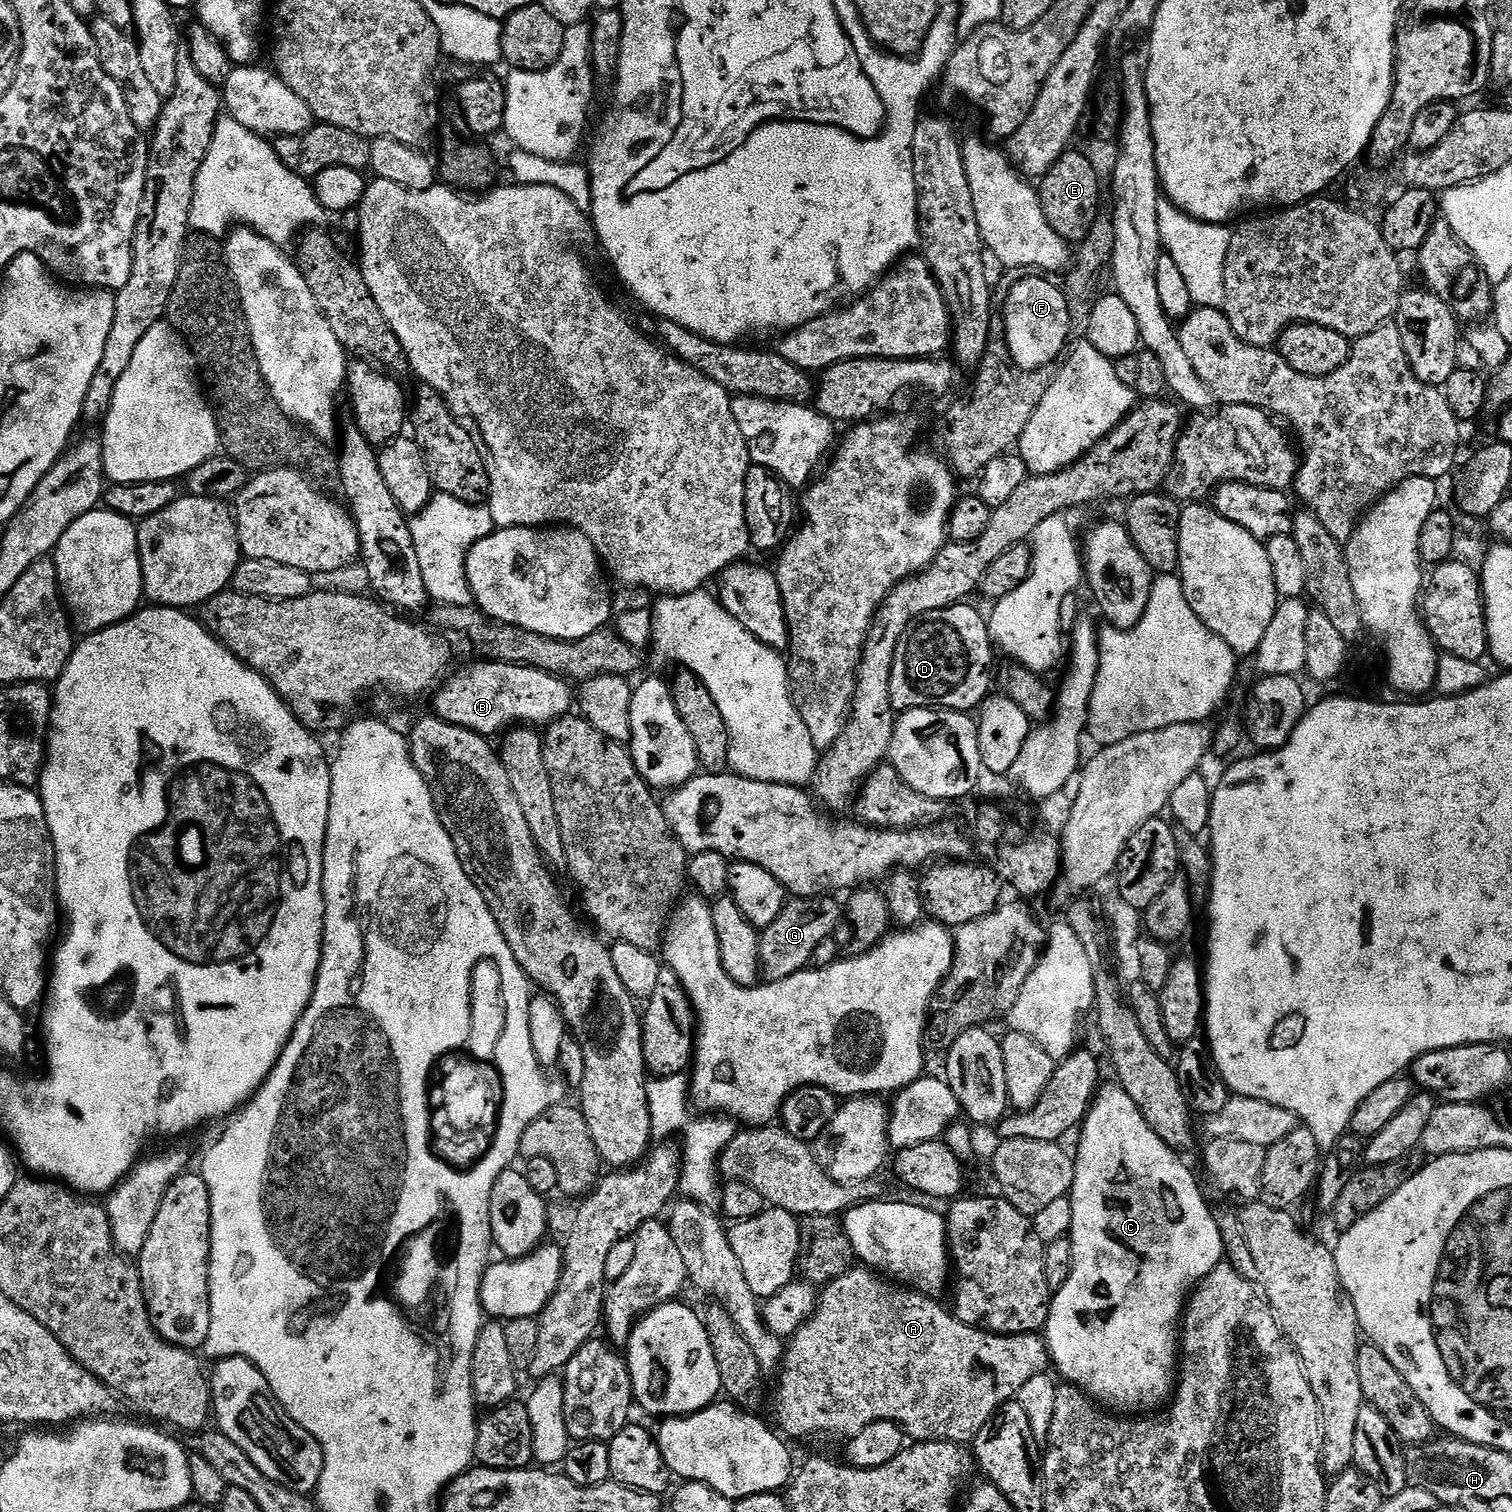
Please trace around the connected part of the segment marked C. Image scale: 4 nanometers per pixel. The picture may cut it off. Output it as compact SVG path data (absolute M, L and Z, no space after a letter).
M1119 1082L1105 1083L1096 1093L1092 1107L1088 1109L1084 1123L1079 1129L1080 1145L1074 1148L1076 1177L1072 1183L1070 1199L1074 1206L1074 1222L1070 1239L1073 1246L1072 1273L1064 1285L1054 1292L1052 1309L1042 1335L1048 1341L1051 1363L1060 1371L1059 1379L1074 1385L1087 1394L1097 1405L1111 1410L1124 1418L1140 1418L1155 1413L1169 1403L1178 1383L1178 1325L1186 1308L1190 1293L1225 1259L1219 1219L1208 1209L1196 1176L1179 1160L1178 1152L1167 1145L1143 1116L1134 1099L1130 1098Z

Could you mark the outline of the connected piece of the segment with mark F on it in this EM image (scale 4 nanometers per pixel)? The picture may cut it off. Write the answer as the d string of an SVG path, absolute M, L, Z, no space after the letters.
M1028 274L1016 283L1004 306L1006 344L1010 361L1022 371L1035 371L1053 365L1069 343L1070 314L1063 289L1038 274Z

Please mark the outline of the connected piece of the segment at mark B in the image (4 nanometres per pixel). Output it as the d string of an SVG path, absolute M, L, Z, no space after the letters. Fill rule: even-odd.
M479 663L469 668L457 667L435 689L434 712L446 723L492 738L495 732L500 734L513 726L547 726L573 711L574 688L564 677L534 670L530 666Z

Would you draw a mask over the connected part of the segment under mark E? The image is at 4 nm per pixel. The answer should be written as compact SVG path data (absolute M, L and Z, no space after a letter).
M1069 150L1061 154L1058 162L1039 181L1038 193L1042 214L1062 239L1081 242L1087 237L1098 217L1096 207L1100 204L1100 176L1096 168L1080 152Z

